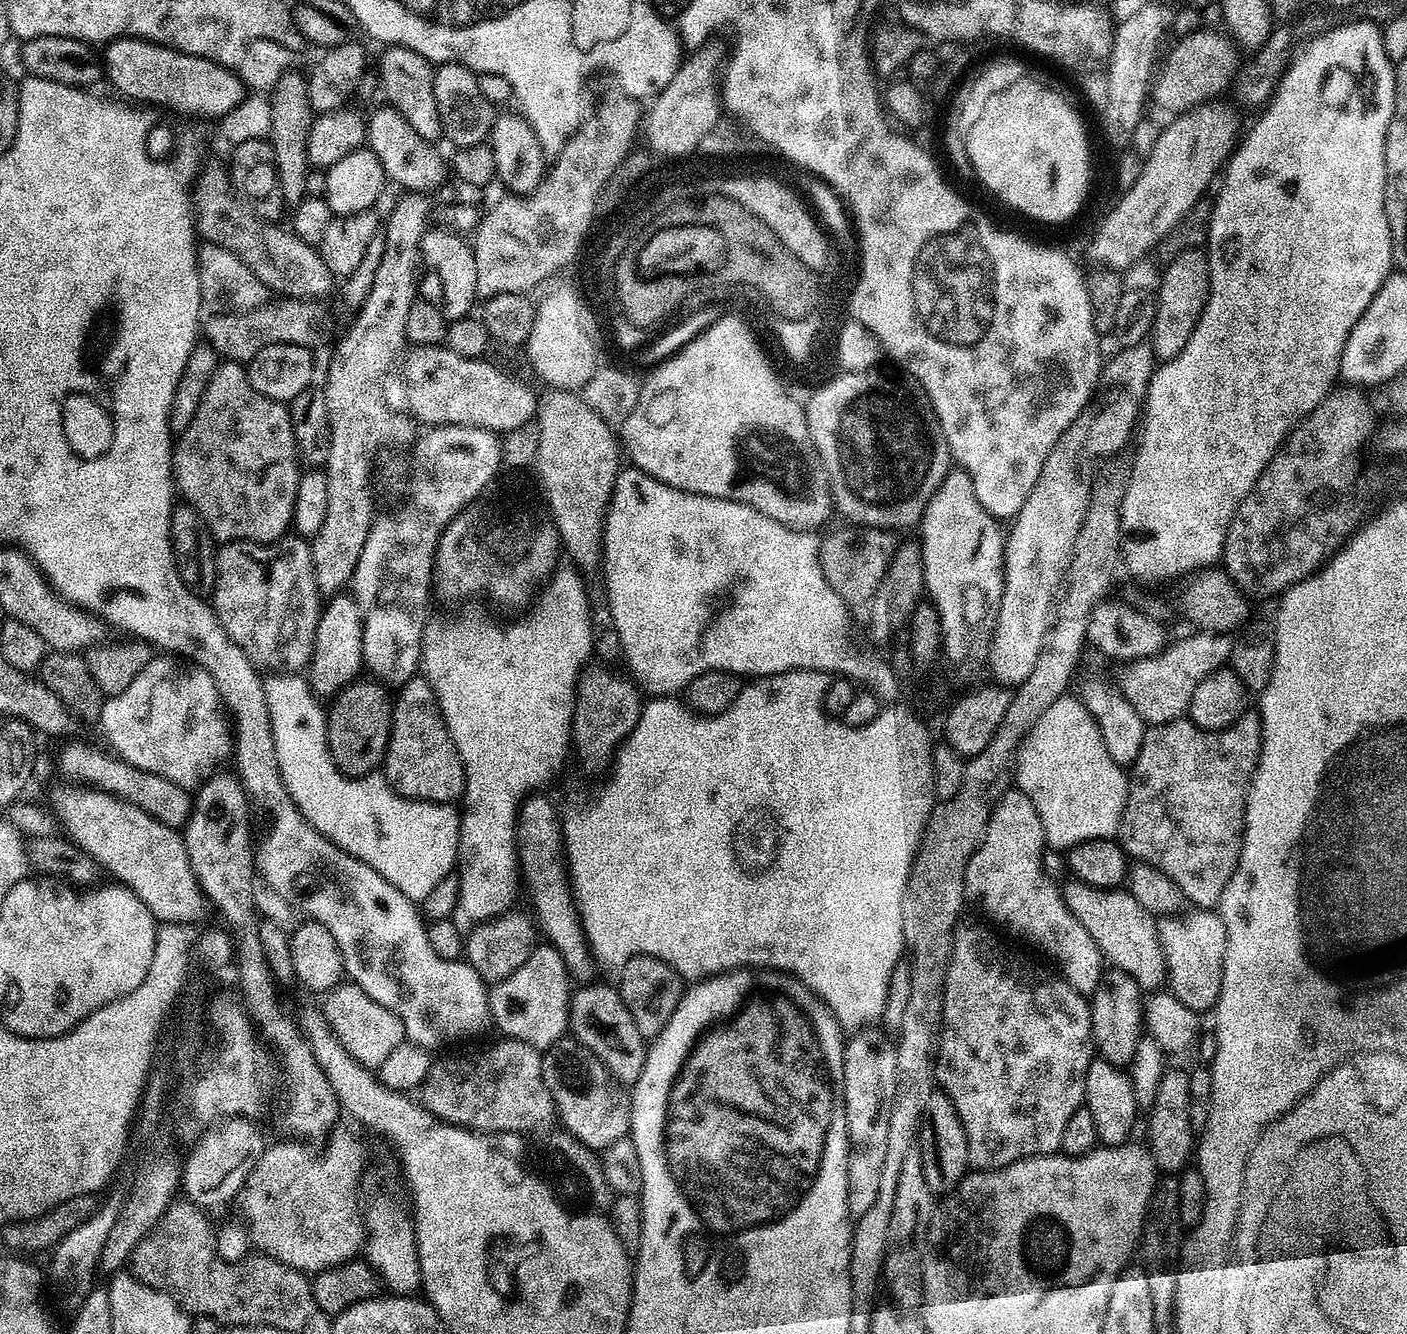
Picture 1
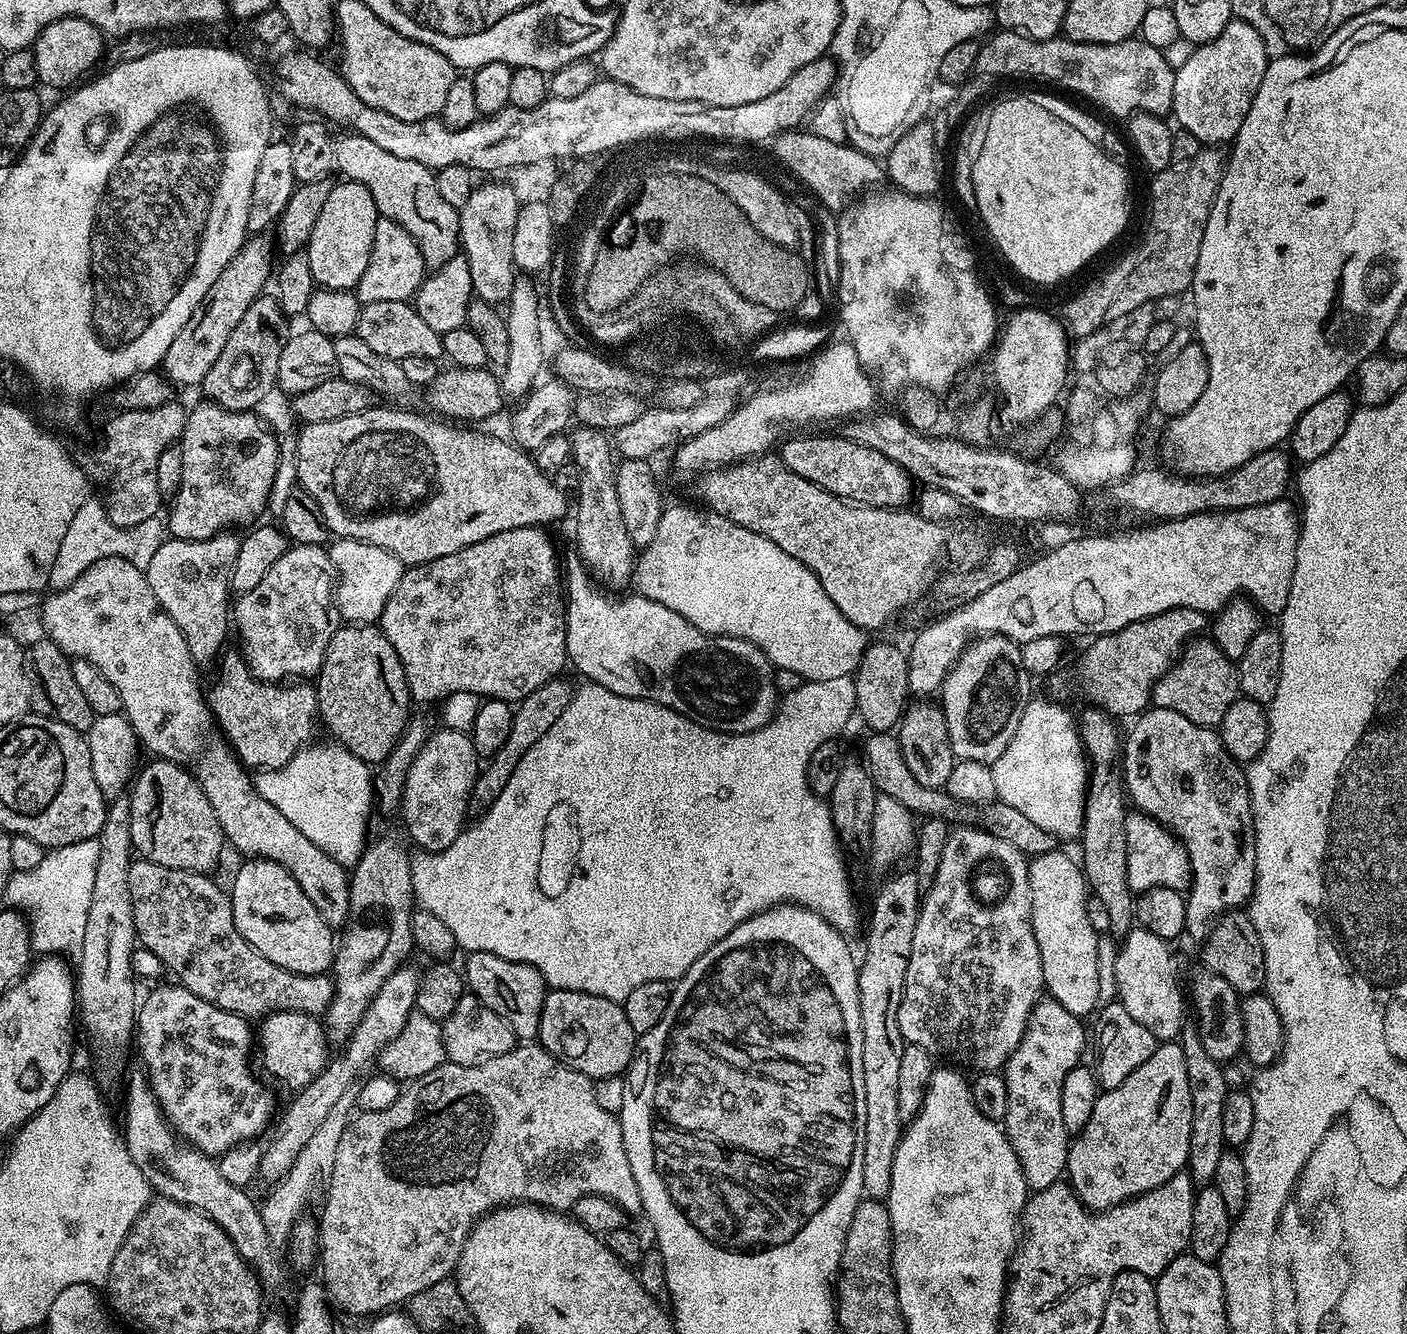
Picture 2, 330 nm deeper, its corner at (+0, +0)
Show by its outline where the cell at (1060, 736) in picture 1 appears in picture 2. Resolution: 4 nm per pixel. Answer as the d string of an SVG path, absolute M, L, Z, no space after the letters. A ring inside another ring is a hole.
M1039 698L1029 700L1026 710L1022 710L1022 722L1018 722L1018 730L1014 730L1014 738L1010 738L1010 746L1006 746L1002 758L994 761L990 767L999 803L1014 807L1024 817L1030 818L1035 826L1055 836L1057 841L1075 841L1079 837L1084 828L1084 795L1088 793L1090 764L1080 742L1077 721L1062 705Z

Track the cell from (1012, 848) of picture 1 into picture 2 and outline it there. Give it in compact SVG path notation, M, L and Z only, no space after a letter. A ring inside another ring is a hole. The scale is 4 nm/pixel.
M1062 850L1042 853L1031 857L1028 865L1030 878L1030 902L1032 903L1032 929L1038 942L1038 954L1042 958L1042 974L1047 995L1057 1000L1070 1014L1088 1018L1097 1011L1101 1003L1100 987L1098 986L1098 966L1102 959L1098 934L1090 926L1087 917L1086 881L1081 865L1072 860Z

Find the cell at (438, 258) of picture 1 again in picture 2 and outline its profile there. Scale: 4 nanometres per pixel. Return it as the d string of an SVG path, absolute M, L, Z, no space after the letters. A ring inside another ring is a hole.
M344 134L336 140L336 166L335 171L341 172L344 180L353 180L364 184L366 190L370 190L370 198L374 198L377 213L385 220L398 222L402 230L406 230L418 242L418 250L422 252L422 258L429 269L441 268L450 258L454 258L460 252L460 214L457 208L450 206L450 202L442 199L438 194L438 186L433 169L422 166L418 162L409 162L407 158L397 158L394 154L382 150L370 142L370 138L362 138L355 134Z

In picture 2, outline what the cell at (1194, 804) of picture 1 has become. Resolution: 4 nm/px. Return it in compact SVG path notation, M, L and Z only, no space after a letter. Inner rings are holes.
M1132 810L1124 818L1126 836L1126 878L1133 894L1148 892L1151 888L1169 888L1175 892L1187 893L1192 887L1192 867L1186 850L1168 829L1156 820L1151 820L1145 812Z

